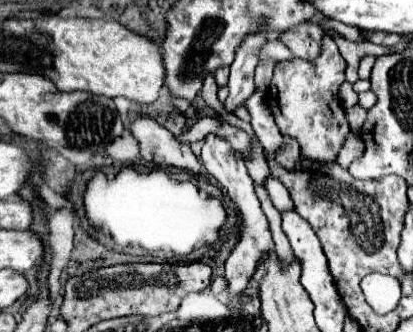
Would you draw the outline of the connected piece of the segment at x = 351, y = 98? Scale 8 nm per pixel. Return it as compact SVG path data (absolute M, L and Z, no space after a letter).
M345 82L343 88L339 88L339 98L343 102L343 108L351 108L357 104L357 92L353 90L353 86L349 82Z

